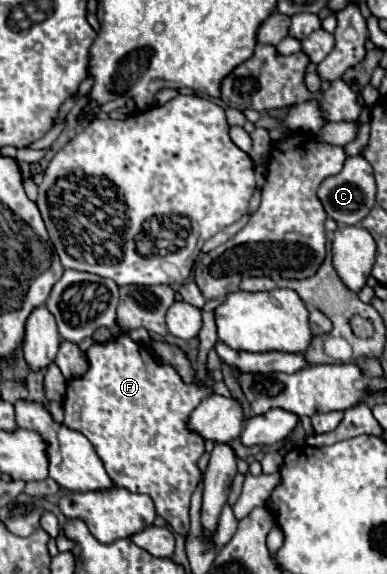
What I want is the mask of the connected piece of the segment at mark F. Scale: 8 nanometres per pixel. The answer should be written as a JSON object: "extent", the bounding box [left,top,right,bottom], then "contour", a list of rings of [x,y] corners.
{"extent":[63,333,213,535],"contour":[[[121,333],[121,335],[117,335],[117,337],[113,337],[111,341],[105,341],[105,343],[93,343],[93,345],[87,349],[85,355],[87,355],[87,361],[89,361],[87,373],[85,373],[83,377],[71,379],[71,381],[67,383],[67,393],[65,393],[65,401],[63,401],[65,425],[67,425],[69,429],[81,431],[81,433],[91,441],[95,453],[97,453],[99,459],[103,461],[103,467],[105,467],[107,475],[111,477],[111,481],[113,481],[115,485],[123,485],[123,487],[127,487],[127,489],[133,491],[133,493],[147,493],[147,495],[153,499],[153,503],[155,503],[157,515],[161,515],[161,517],[171,525],[171,529],[173,529],[175,533],[187,535],[187,531],[189,531],[189,501],[191,501],[191,495],[193,495],[193,491],[195,491],[195,487],[197,487],[197,483],[199,483],[199,479],[201,479],[201,471],[199,471],[199,467],[197,467],[197,459],[199,459],[199,457],[203,455],[203,451],[205,451],[205,449],[203,449],[203,439],[199,437],[199,433],[191,431],[191,429],[187,427],[187,423],[189,423],[191,411],[193,411],[205,397],[209,397],[209,395],[213,393],[213,389],[211,389],[209,385],[205,385],[205,383],[185,383],[185,381],[179,377],[179,373],[173,369],[173,365],[161,363],[145,345],[133,341],[133,339],[129,337],[129,333]]]}

